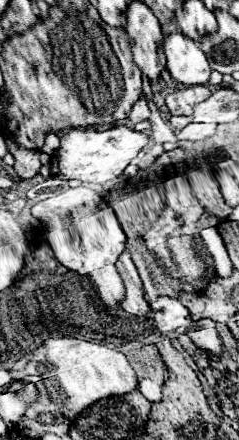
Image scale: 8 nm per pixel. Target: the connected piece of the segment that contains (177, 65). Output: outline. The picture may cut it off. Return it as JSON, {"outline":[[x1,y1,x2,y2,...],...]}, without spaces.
{"outline":[[177,31,165,39,163,47,167,57,167,69,177,83,186,86,207,85,211,67,205,53,195,41]]}

